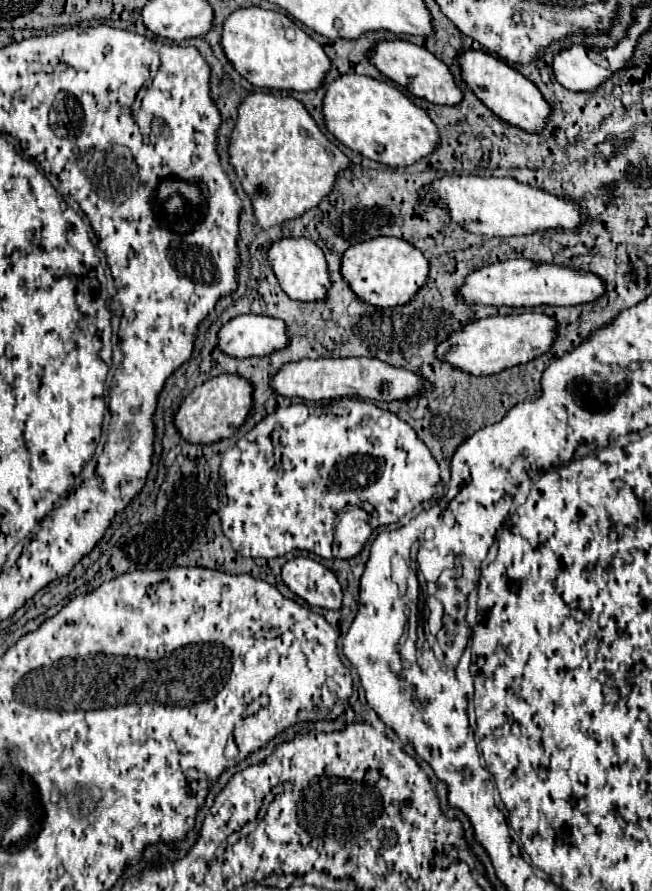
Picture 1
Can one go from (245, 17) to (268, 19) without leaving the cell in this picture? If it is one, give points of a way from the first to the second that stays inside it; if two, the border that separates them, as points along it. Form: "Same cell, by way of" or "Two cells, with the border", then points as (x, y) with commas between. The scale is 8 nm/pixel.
Same cell, by way of (267, 17)

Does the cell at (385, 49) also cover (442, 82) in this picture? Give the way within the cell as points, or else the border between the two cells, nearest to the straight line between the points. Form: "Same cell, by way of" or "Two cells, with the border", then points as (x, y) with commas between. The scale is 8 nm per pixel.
Same cell, by way of (409, 61)

